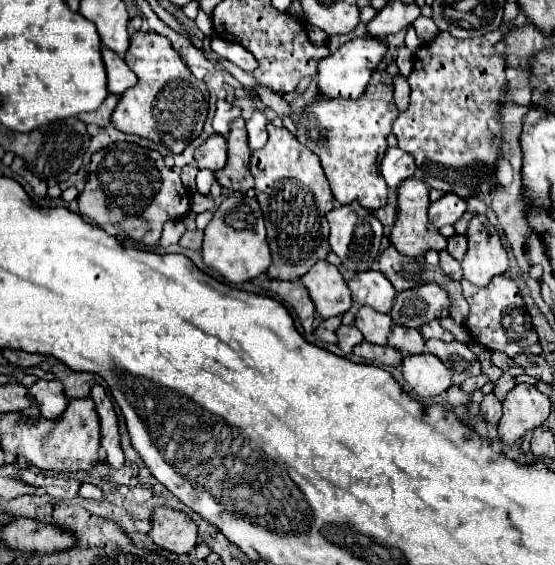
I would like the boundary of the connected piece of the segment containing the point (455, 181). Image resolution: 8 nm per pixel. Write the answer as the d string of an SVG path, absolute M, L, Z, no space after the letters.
M503 29L487 33L479 39L455 39L449 33L439 33L431 43L421 45L413 59L411 75L407 77L411 85L411 103L407 111L399 113L393 123L393 133L397 137L399 149L415 157L417 169L415 177L423 179L427 187L441 189L443 193L455 193L469 199L475 191L489 193L497 183L493 181L493 163L499 157L491 147L493 135L487 131L487 121L497 113L505 81L505 59L495 53L491 45L503 39Z

